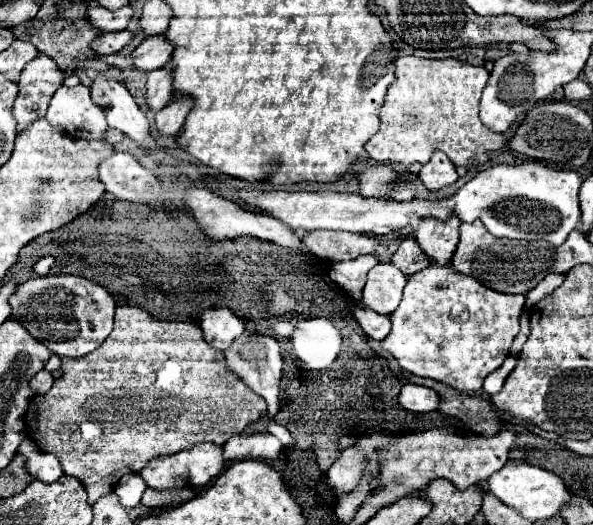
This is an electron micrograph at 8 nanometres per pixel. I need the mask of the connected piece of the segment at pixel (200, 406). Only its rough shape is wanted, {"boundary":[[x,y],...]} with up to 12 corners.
{"boundary":[[189,321],[115,329],[27,433],[93,505],[267,411]]}

